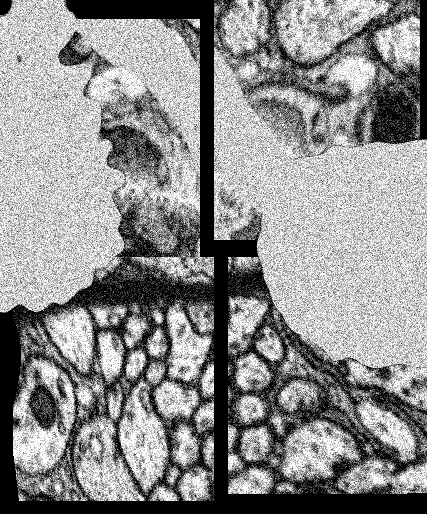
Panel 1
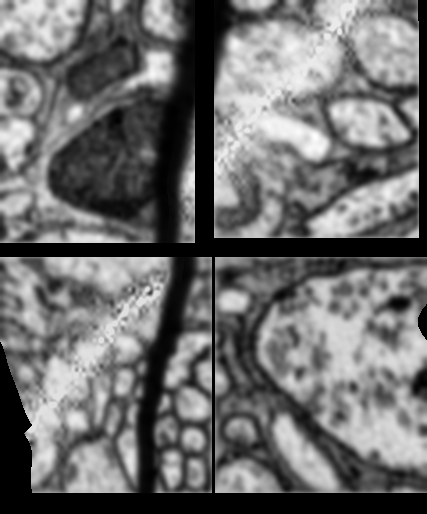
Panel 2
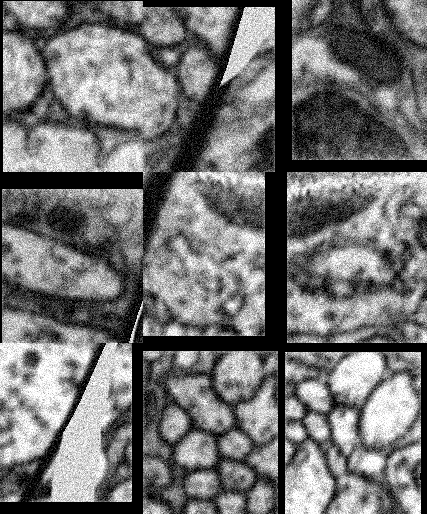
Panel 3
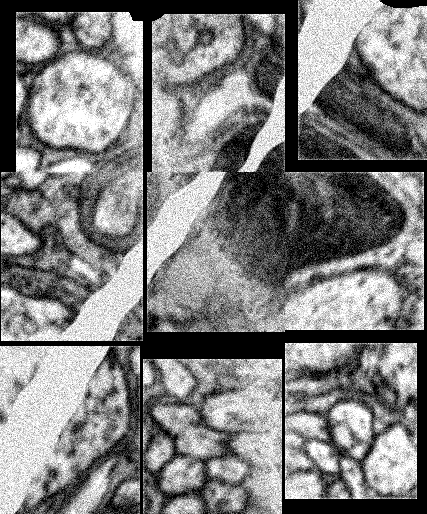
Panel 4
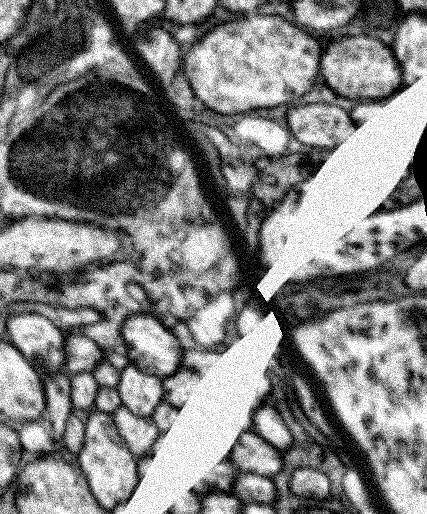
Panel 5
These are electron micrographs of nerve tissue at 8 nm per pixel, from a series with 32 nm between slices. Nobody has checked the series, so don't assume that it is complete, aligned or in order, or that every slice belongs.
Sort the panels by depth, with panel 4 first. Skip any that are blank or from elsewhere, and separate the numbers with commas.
4, 2, 5, 3, 1

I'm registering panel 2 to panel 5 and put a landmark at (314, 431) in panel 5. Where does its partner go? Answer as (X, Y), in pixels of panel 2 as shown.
(256, 376)

